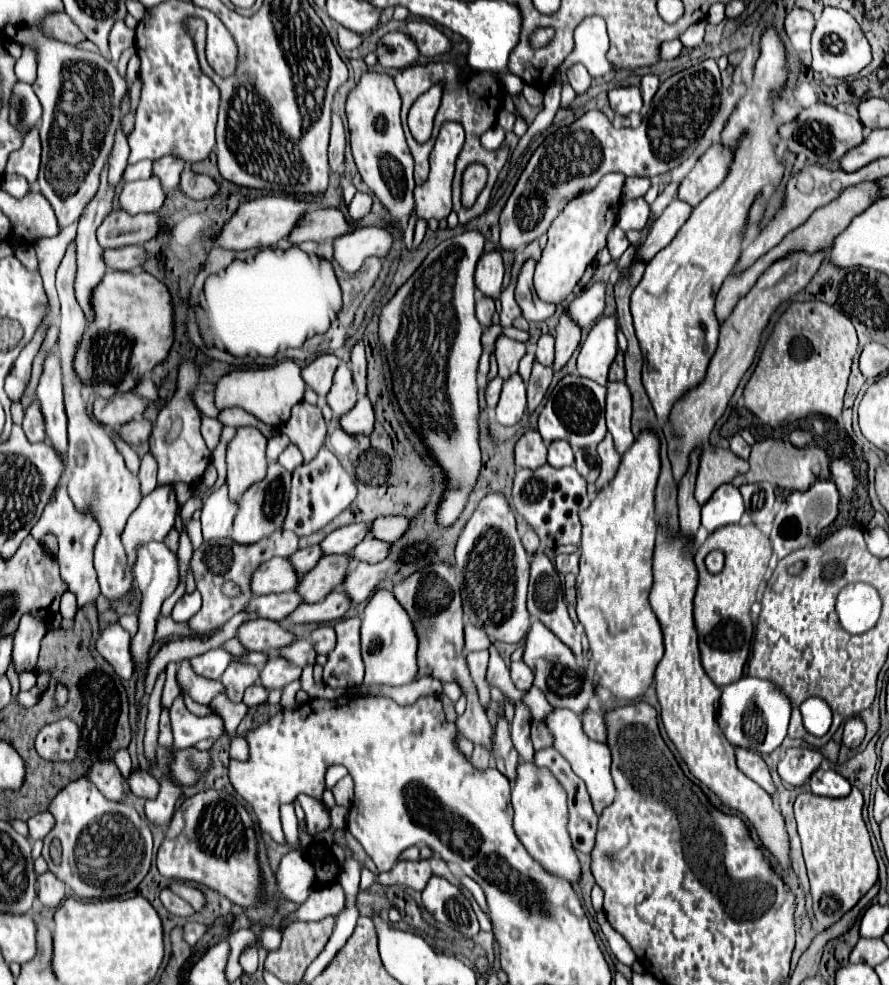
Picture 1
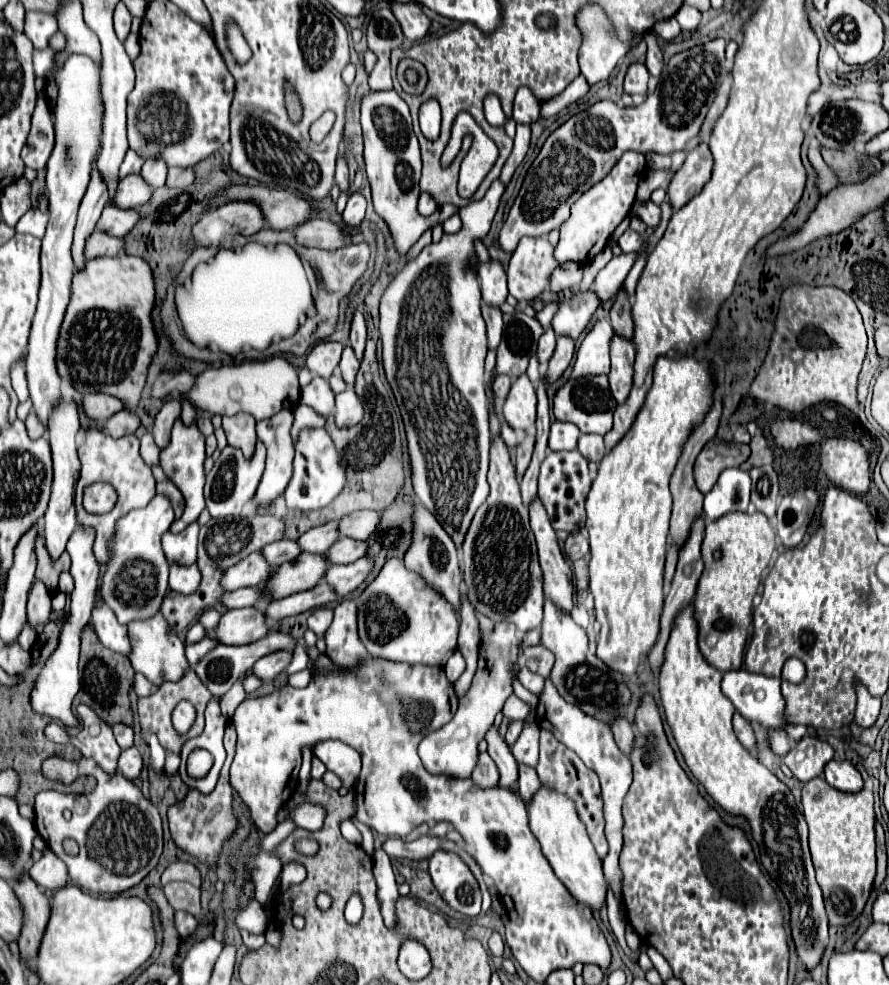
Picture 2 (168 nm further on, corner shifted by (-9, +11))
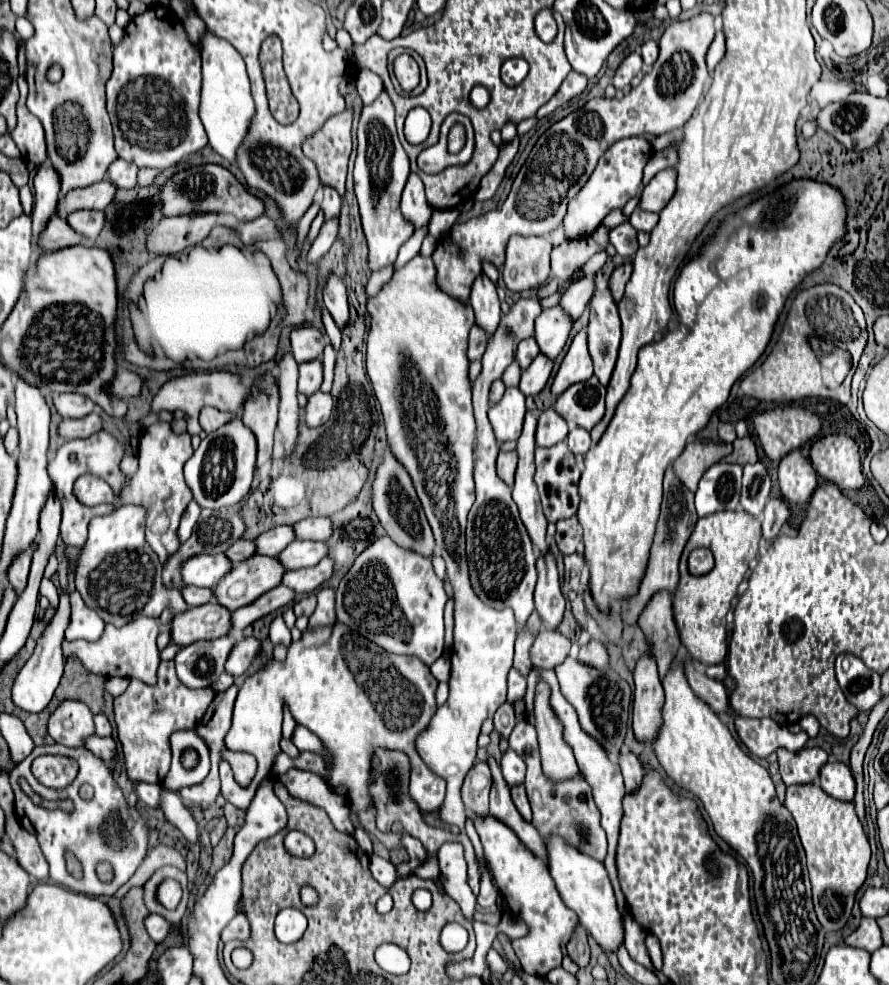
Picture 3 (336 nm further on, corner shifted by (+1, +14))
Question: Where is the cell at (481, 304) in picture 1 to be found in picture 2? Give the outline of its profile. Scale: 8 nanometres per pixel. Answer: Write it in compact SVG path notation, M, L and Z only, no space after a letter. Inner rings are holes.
M482 305L482 315L488 327L488 349L496 349L502 337L502 311L500 309L490 309L488 305Z

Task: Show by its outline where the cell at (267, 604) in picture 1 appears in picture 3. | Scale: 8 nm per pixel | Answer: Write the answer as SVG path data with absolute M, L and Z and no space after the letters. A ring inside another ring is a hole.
M186 586L182 590L182 596L188 602L188 606L192 606L192 608L214 600L214 592L210 588L196 588L196 586Z

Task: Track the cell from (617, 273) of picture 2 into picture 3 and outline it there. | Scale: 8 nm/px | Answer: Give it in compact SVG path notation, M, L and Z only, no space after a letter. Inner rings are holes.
M584 276L582 280L574 282L566 290L566 294L560 300L560 306L576 320L576 318L582 316L584 308L590 304L590 298L594 296L594 290L596 290L596 282L590 276Z

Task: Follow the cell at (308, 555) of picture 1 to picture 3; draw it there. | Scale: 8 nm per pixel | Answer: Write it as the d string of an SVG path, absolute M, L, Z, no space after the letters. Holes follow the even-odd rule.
M242 538L242 540L234 542L234 544L226 550L226 556L228 556L232 562L244 562L246 558L254 556L254 542Z

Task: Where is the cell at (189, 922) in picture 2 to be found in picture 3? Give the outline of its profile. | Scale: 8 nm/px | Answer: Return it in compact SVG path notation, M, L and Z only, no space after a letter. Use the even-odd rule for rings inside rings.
M150 914L146 918L146 930L154 942L162 942L166 938L166 934L170 932L170 928L172 928L172 924L158 914Z

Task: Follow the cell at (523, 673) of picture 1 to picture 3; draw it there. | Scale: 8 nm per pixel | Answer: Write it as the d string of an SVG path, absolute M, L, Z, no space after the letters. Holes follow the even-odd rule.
M540 632L530 648L530 660L534 668L550 670L558 666L570 652L570 640L560 632Z

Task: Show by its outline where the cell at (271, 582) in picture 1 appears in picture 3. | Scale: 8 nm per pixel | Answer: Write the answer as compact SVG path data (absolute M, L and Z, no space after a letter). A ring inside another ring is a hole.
M200 554L190 558L182 568L182 580L188 586L214 588L230 570L232 562L224 554Z

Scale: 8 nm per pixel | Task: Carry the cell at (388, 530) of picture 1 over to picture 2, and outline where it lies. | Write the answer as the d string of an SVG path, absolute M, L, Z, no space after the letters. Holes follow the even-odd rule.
M356 511L352 515L346 515L338 521L338 533L342 537L350 537L356 541L364 541L372 529L376 529L376 515L378 511Z

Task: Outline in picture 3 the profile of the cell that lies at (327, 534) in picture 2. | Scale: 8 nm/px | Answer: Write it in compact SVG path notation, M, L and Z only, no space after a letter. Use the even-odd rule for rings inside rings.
M278 526L272 528L256 538L256 554L278 556L290 542L294 542L294 528L292 526Z

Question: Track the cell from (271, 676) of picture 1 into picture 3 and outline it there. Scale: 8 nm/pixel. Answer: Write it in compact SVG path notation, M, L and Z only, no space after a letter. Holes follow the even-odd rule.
M256 638L240 640L234 646L234 650L226 662L226 672L230 672L234 678L242 676L248 670L248 666L252 664L252 660L256 658L256 654L260 652L260 648L262 648L262 642Z

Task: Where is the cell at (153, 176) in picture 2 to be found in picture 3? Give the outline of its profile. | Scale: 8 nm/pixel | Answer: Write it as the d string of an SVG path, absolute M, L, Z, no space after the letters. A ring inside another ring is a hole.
M116 160L110 164L110 170L106 174L108 180L112 180L118 188L136 188L138 184L138 166L126 160Z

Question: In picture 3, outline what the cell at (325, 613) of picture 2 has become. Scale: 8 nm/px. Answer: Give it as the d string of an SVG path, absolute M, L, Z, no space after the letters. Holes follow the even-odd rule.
M310 594L308 598L302 598L300 602L294 604L294 614L296 616L310 616L314 612L314 606L316 606L316 596Z

